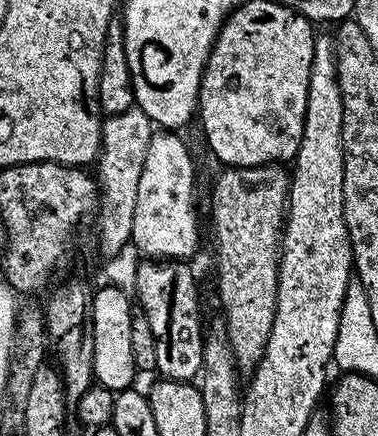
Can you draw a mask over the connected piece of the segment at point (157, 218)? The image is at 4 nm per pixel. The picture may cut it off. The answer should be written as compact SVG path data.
M155 129L152 140L148 144L148 156L144 156L144 172L140 172L140 185L136 188L136 212L132 216L132 236L130 237L133 249L138 249L142 256L150 260L190 260L198 250L198 210L194 207L194 158L186 147L181 133L172 130Z

